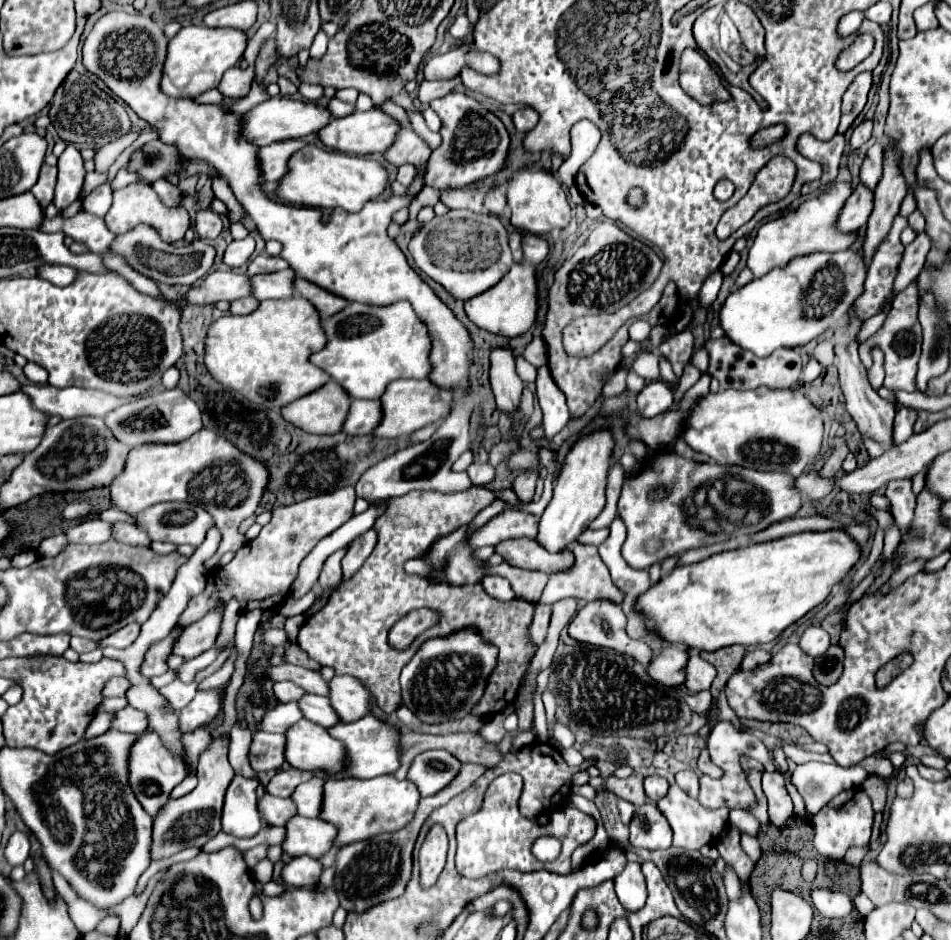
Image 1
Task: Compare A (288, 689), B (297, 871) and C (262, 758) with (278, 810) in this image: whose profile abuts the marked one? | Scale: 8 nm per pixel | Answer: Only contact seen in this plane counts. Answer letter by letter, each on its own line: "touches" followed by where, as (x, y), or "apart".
A: apart
B: apart
C: apart

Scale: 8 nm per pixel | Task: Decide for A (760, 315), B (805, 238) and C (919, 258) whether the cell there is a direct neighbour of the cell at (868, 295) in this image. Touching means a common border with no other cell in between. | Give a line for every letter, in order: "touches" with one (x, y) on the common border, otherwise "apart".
A: touches (863, 286)
B: apart
C: touches (896, 272)

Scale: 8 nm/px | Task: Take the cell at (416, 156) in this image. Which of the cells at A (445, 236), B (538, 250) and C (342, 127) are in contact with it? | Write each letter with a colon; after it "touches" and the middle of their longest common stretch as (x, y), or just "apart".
A: apart
B: apart
C: touches (393, 141)

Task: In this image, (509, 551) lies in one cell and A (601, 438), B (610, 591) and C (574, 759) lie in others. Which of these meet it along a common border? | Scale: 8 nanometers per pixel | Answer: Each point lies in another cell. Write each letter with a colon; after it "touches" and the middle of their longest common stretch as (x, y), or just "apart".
A: touches (547, 548)
B: touches (566, 567)
C: apart

